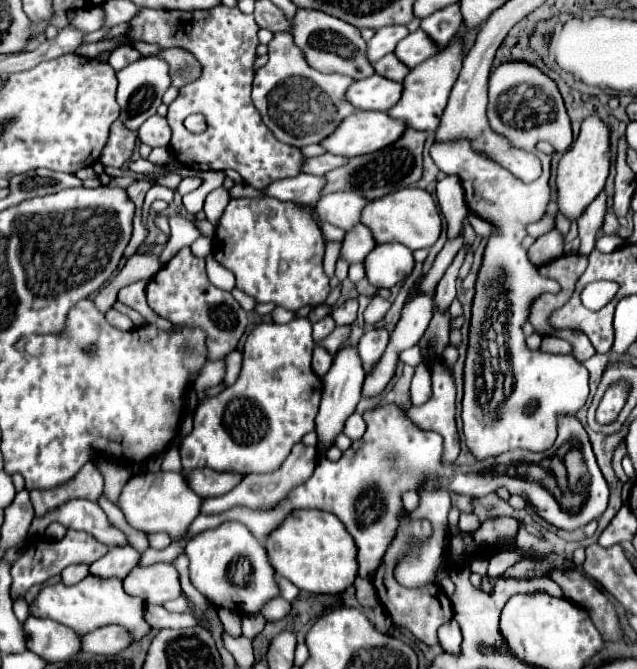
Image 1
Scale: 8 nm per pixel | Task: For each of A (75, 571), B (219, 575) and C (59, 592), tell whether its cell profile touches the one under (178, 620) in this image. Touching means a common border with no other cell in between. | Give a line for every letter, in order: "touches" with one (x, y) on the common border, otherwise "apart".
A: apart
B: apart
C: touches (145, 619)

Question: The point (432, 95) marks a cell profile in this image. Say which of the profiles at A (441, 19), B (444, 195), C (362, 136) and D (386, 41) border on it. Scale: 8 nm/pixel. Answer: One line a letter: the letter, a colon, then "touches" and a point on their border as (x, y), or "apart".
A: touches (449, 42)
B: apart
C: touches (398, 118)
D: apart

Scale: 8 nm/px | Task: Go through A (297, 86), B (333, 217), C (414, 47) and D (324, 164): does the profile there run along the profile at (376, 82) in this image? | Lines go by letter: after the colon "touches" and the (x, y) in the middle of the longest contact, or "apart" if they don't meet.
A: touches (348, 100)
B: apart
C: apart
D: apart

